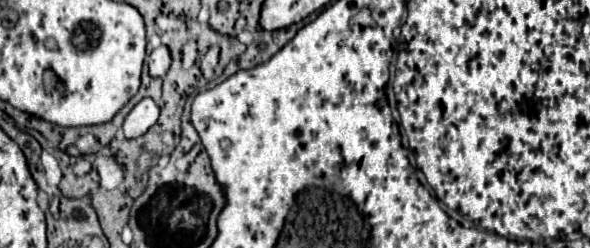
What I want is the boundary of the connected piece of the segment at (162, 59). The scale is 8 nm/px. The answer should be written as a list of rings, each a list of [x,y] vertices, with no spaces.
[[[160,45],[156,47],[150,57],[148,57],[148,71],[150,71],[150,77],[164,77],[168,67],[170,67],[170,51],[168,47]]]

